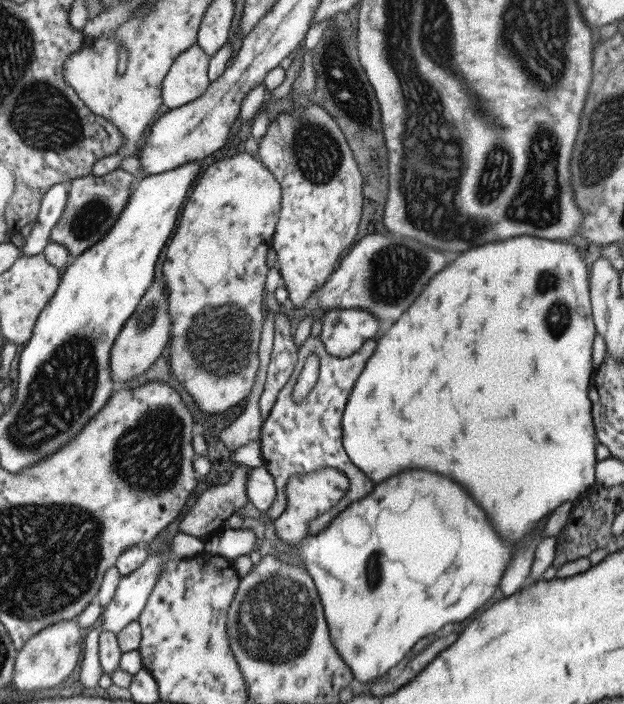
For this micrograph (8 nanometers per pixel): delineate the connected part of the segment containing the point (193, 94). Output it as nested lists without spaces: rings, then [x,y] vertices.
[[[198,44],[174,60],[161,90],[163,103],[168,108],[184,106],[204,94],[210,85],[209,60]]]

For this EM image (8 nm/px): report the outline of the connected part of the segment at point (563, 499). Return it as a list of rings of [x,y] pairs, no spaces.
[[[516,236],[504,242],[492,242],[462,252],[450,266],[438,272],[426,284],[416,302],[404,312],[404,316],[400,316],[396,326],[392,324],[392,328],[387,327],[354,384],[341,422],[343,447],[350,461],[368,475],[374,484],[402,470],[420,466],[432,472],[440,472],[452,480],[460,480],[460,484],[464,484],[468,492],[472,492],[472,498],[488,512],[488,519],[492,521],[495,530],[505,542],[524,539],[537,528],[542,518],[549,516],[558,506],[570,504],[588,489],[595,487],[599,461],[596,459],[597,433],[589,388],[593,383],[593,379],[590,378],[592,344],[597,332],[592,318],[590,281],[584,257],[574,244],[542,240],[534,236]]]

